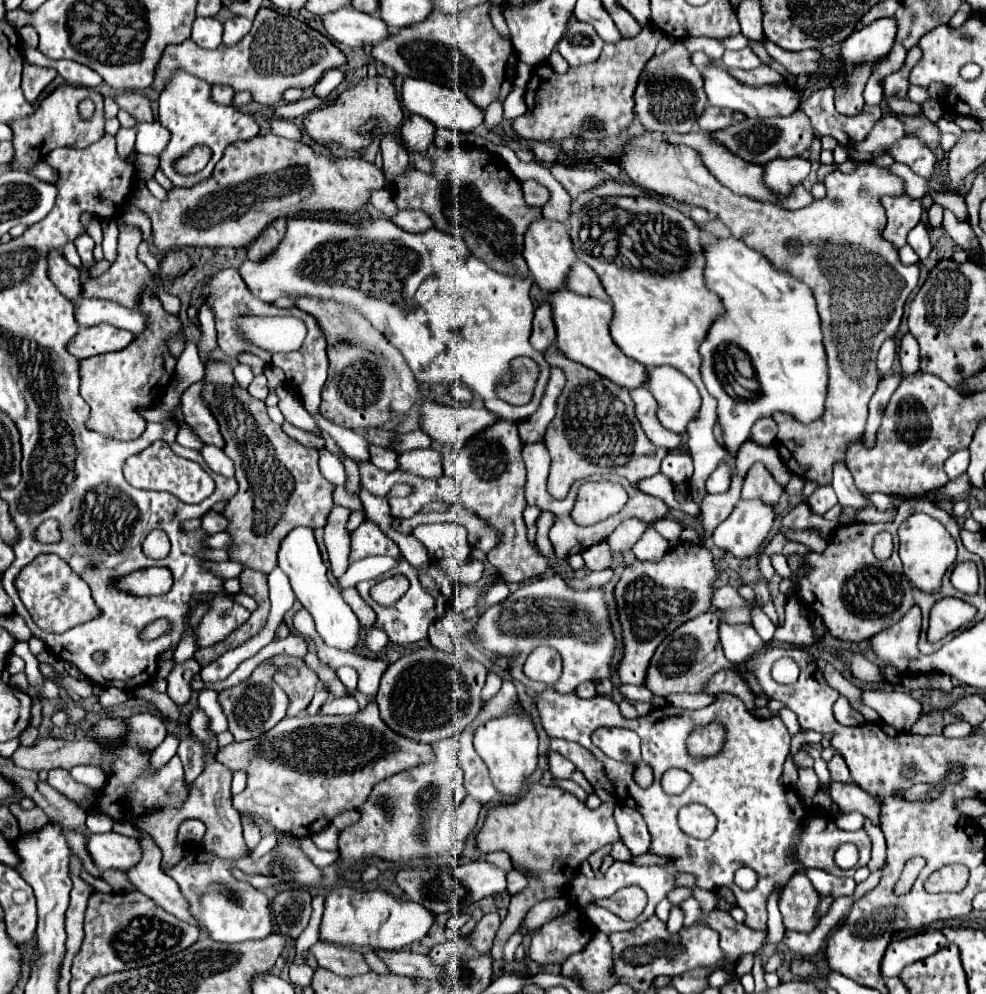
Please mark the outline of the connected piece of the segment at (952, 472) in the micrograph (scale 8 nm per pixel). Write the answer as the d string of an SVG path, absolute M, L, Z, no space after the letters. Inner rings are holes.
M959 450L959 452L955 452L953 456L947 458L945 474L949 476L949 480L955 480L961 474L965 474L967 466L969 466L969 450Z

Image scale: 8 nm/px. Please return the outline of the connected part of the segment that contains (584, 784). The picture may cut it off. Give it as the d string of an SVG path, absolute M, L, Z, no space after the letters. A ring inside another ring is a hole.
M549 750L549 772L555 776L555 778L567 778L567 780L573 780L573 782L577 782L587 794L591 794L593 790L591 790L591 784L585 780L585 776L583 776L583 772L581 770L577 770L575 768L575 764L569 760L569 758L565 758L563 754L559 754L559 752L553 752L553 750Z

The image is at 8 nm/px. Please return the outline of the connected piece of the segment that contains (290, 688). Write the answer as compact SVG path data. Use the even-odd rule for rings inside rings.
M281 654L281 656L273 656L271 662L277 668L281 668L285 664L291 664L291 666L295 666L299 670L299 676L295 676L295 678L287 678L285 674L273 674L273 680L289 696L287 716L297 716L299 712L303 712L309 706L309 702L311 702L311 698L313 698L313 694L317 690L317 674L307 668L303 658L293 658L293 656Z

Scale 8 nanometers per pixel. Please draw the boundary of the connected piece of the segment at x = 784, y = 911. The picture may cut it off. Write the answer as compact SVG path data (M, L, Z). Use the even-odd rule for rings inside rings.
M795 872L779 898L783 926L787 930L797 930L797 932L809 932L811 928L815 928L817 924L815 908L819 900L821 896L811 886L809 878L805 874Z

